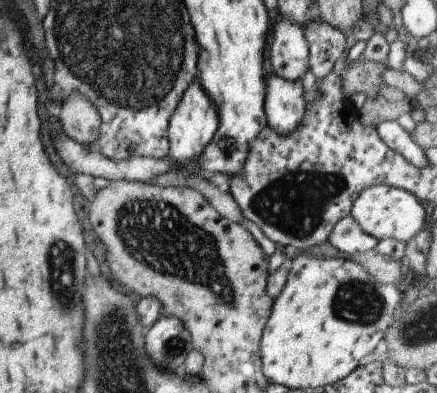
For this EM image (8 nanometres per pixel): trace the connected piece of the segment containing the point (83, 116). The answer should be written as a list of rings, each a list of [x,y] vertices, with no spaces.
[[[80,92],[70,94],[57,108],[57,118],[63,131],[82,146],[96,145],[101,127],[101,116],[96,107]]]

